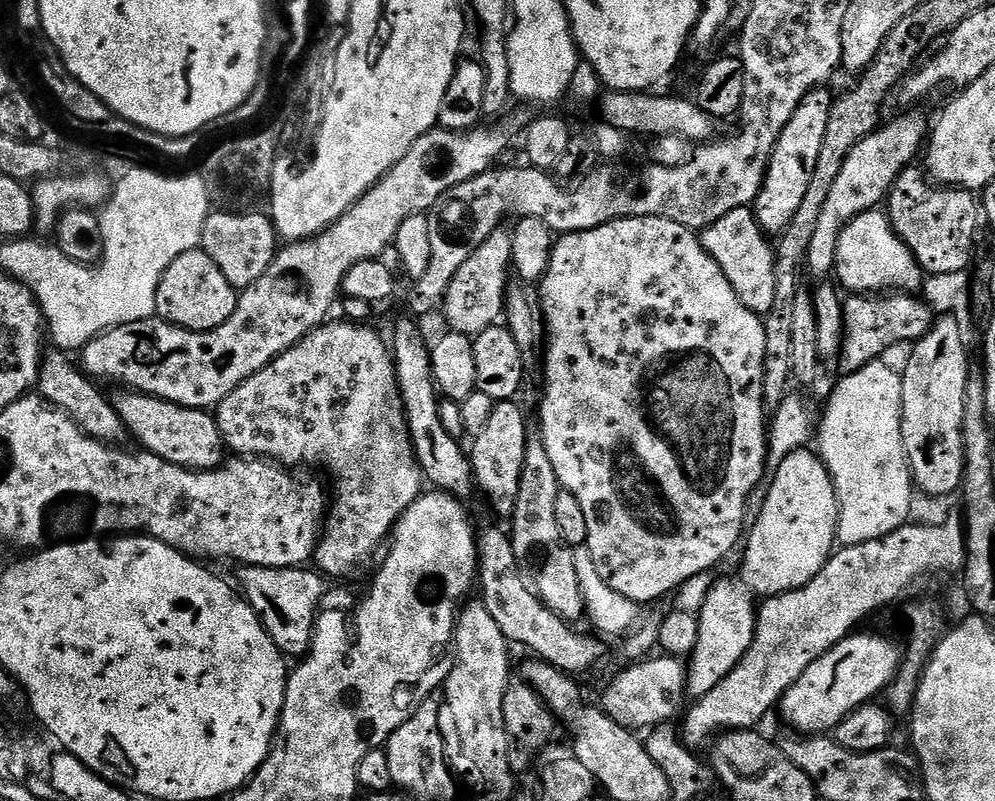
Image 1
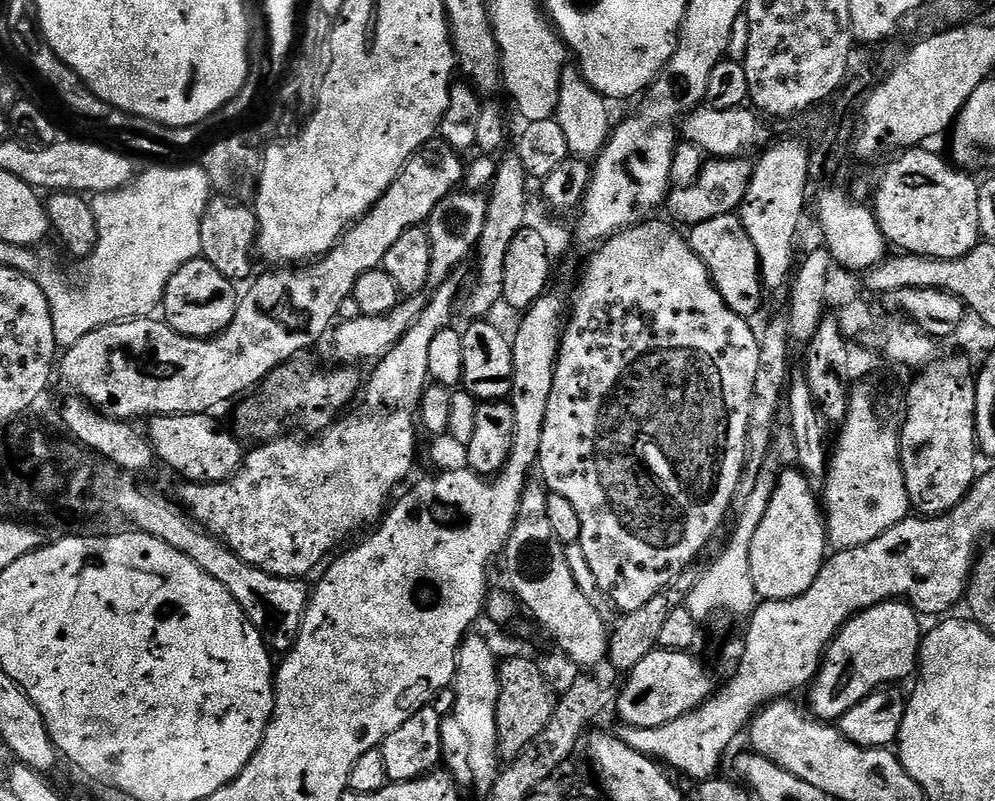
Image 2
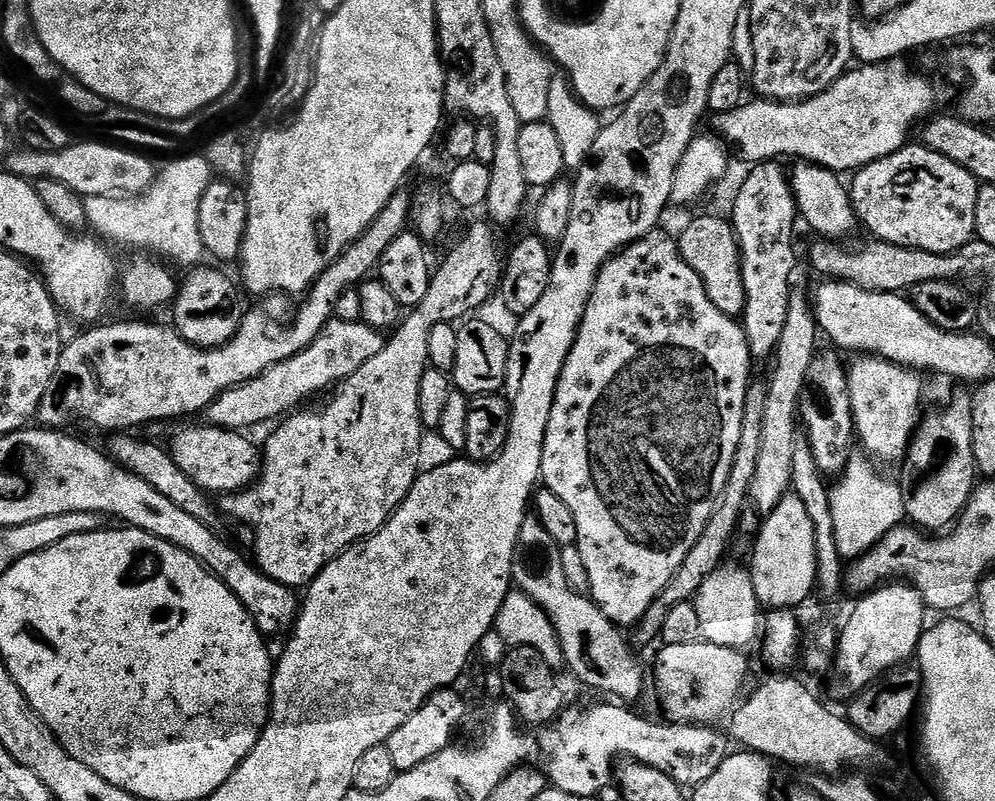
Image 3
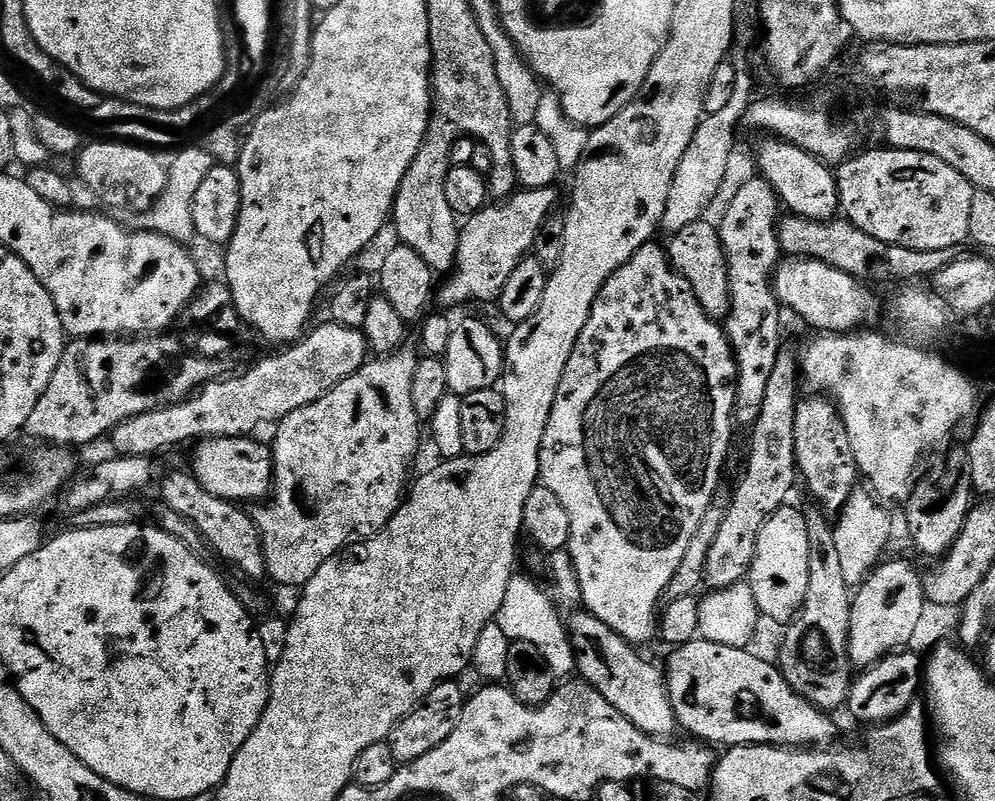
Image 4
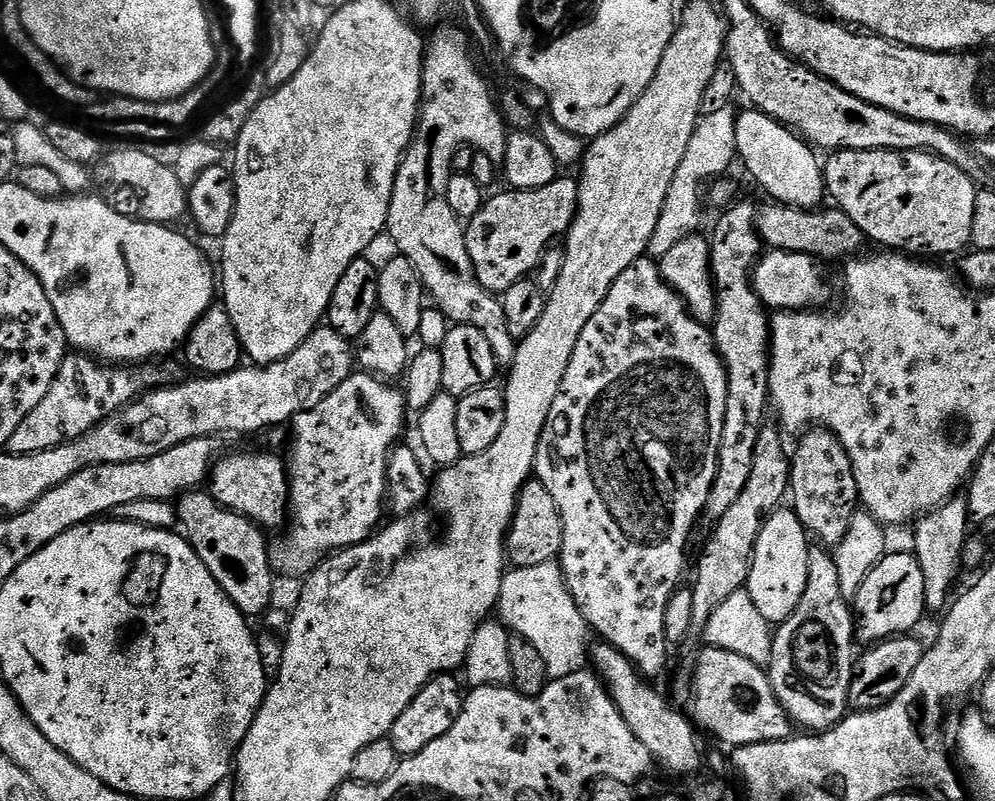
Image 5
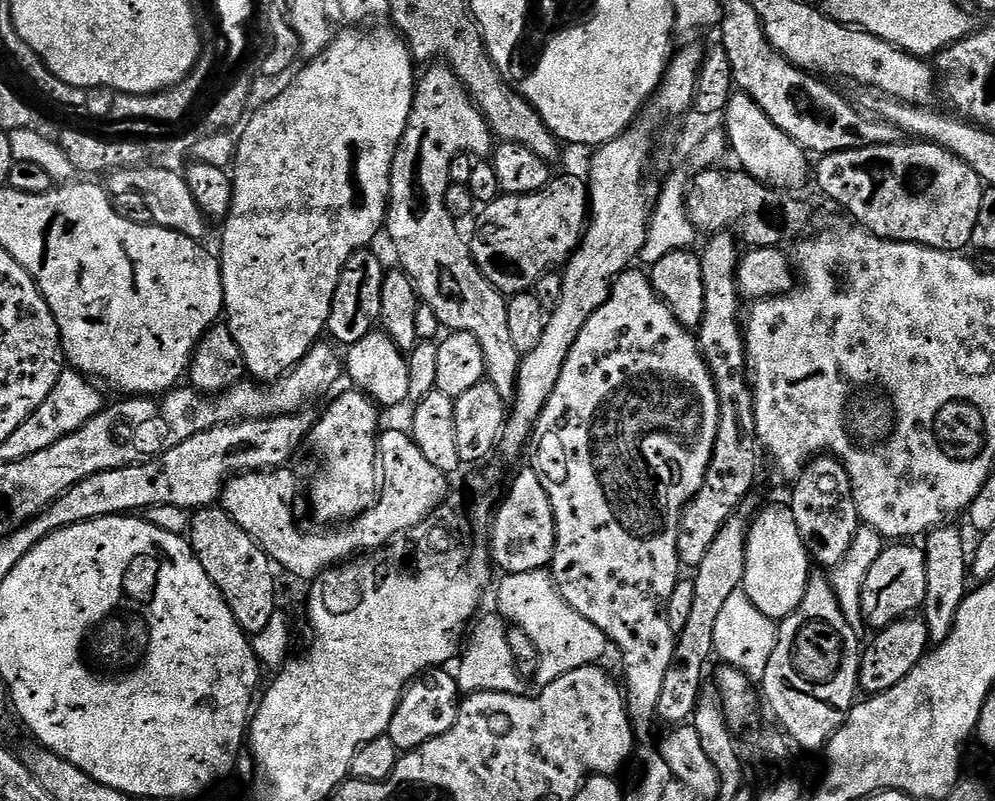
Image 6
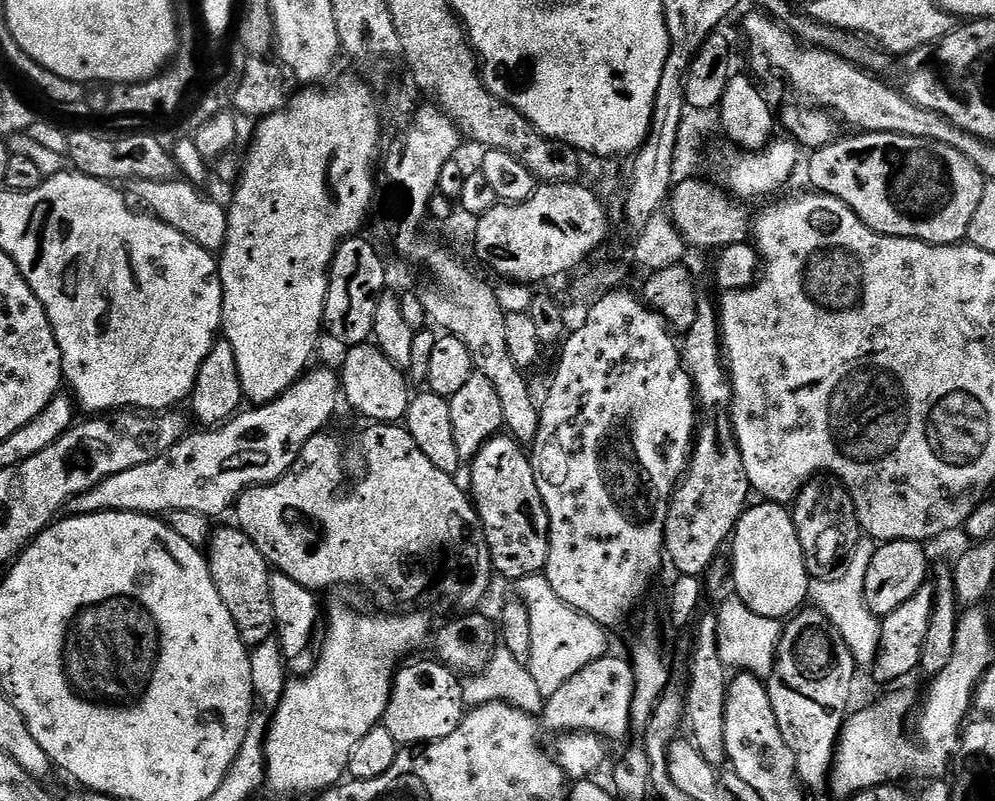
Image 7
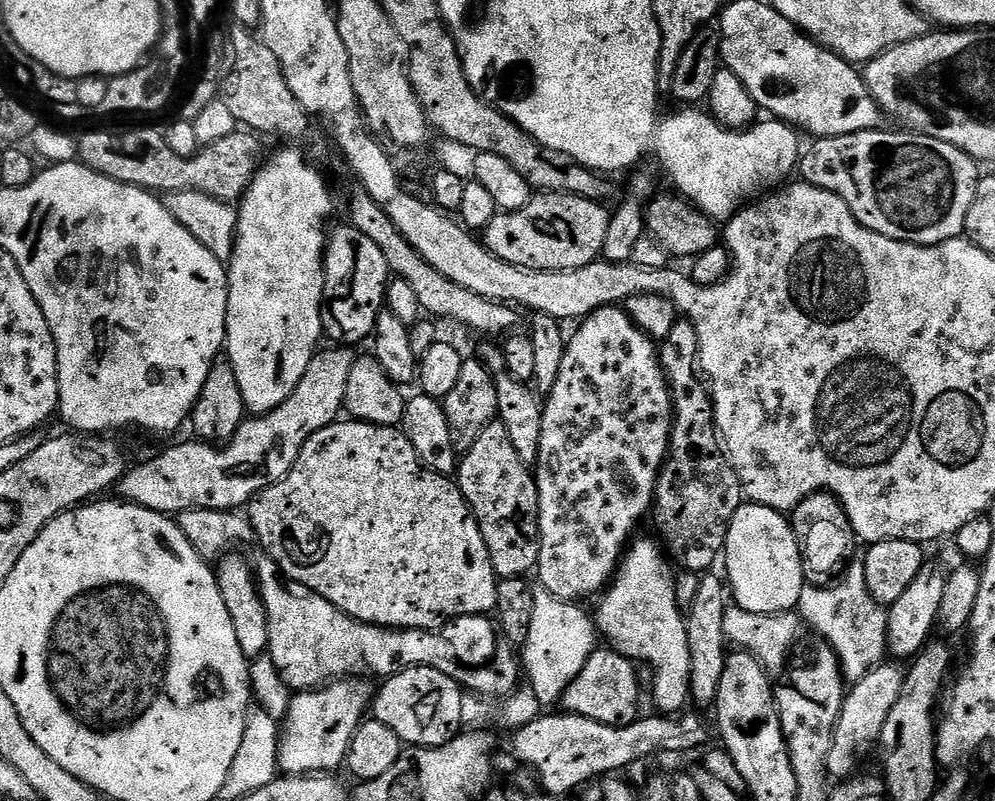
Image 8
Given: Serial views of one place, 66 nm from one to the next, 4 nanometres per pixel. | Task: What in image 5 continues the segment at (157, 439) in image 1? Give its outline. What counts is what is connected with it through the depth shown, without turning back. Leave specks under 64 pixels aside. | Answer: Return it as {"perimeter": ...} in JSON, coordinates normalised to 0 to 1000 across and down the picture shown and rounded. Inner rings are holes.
{"perimeter":[[[237,564],[226,574],[218,573],[211,591],[211,613],[223,632],[234,634],[239,642],[251,647],[262,660],[284,660],[290,648],[289,587],[282,571],[280,574],[269,564]]]}

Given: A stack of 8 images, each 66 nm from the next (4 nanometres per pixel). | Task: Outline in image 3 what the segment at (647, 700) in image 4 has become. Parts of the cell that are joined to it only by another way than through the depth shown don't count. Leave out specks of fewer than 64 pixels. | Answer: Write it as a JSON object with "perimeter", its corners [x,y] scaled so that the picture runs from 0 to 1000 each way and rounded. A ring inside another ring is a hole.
{"perimeter":[[[538,644],[528,645],[522,663],[515,702],[515,727],[540,754],[554,774],[564,804],[567,825],[576,841],[593,859],[635,879],[646,861],[649,844],[642,824],[627,803],[624,785],[604,764],[594,745],[579,739],[572,729],[565,707],[563,682],[544,657]]]}

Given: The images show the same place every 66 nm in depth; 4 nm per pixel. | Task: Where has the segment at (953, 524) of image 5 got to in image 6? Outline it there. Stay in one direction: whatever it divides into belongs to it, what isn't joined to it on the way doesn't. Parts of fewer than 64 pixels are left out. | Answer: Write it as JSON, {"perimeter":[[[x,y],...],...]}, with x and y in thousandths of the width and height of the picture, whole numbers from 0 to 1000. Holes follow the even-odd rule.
{"perimeter":[[[946,657],[937,660],[928,675],[930,679],[927,679],[931,702],[931,747],[927,755],[927,773],[933,784],[933,798],[938,805],[951,801],[959,782],[963,757],[967,757],[975,738],[975,699],[971,689],[969,694],[969,674],[965,670],[964,662],[957,658]]]}

